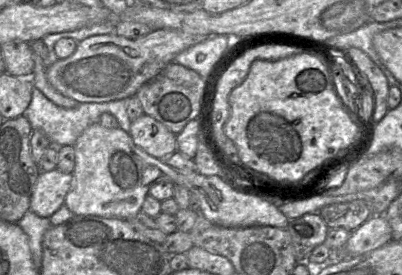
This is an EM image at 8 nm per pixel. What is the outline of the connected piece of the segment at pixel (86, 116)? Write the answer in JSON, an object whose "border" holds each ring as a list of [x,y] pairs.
{"border":[[[34,87],[31,102],[23,115],[28,119],[34,130],[38,129],[45,133],[51,142],[51,146],[60,147],[74,145],[77,138],[88,126],[99,122],[103,113],[112,114],[117,119],[119,127],[129,133],[131,121],[126,111],[128,102],[129,98],[102,103],[79,103],[77,107],[67,109],[54,104],[38,88]]]}

